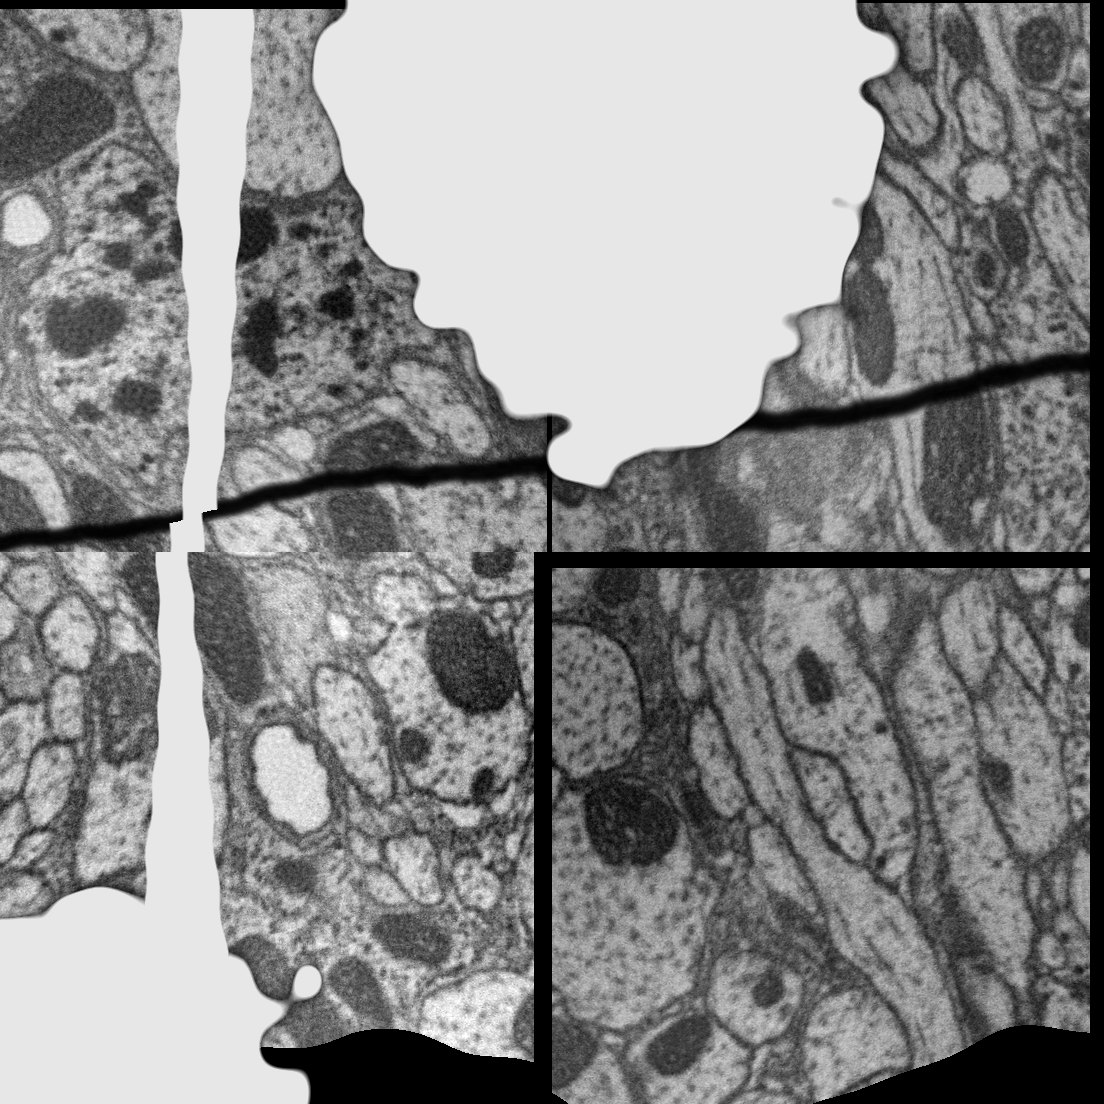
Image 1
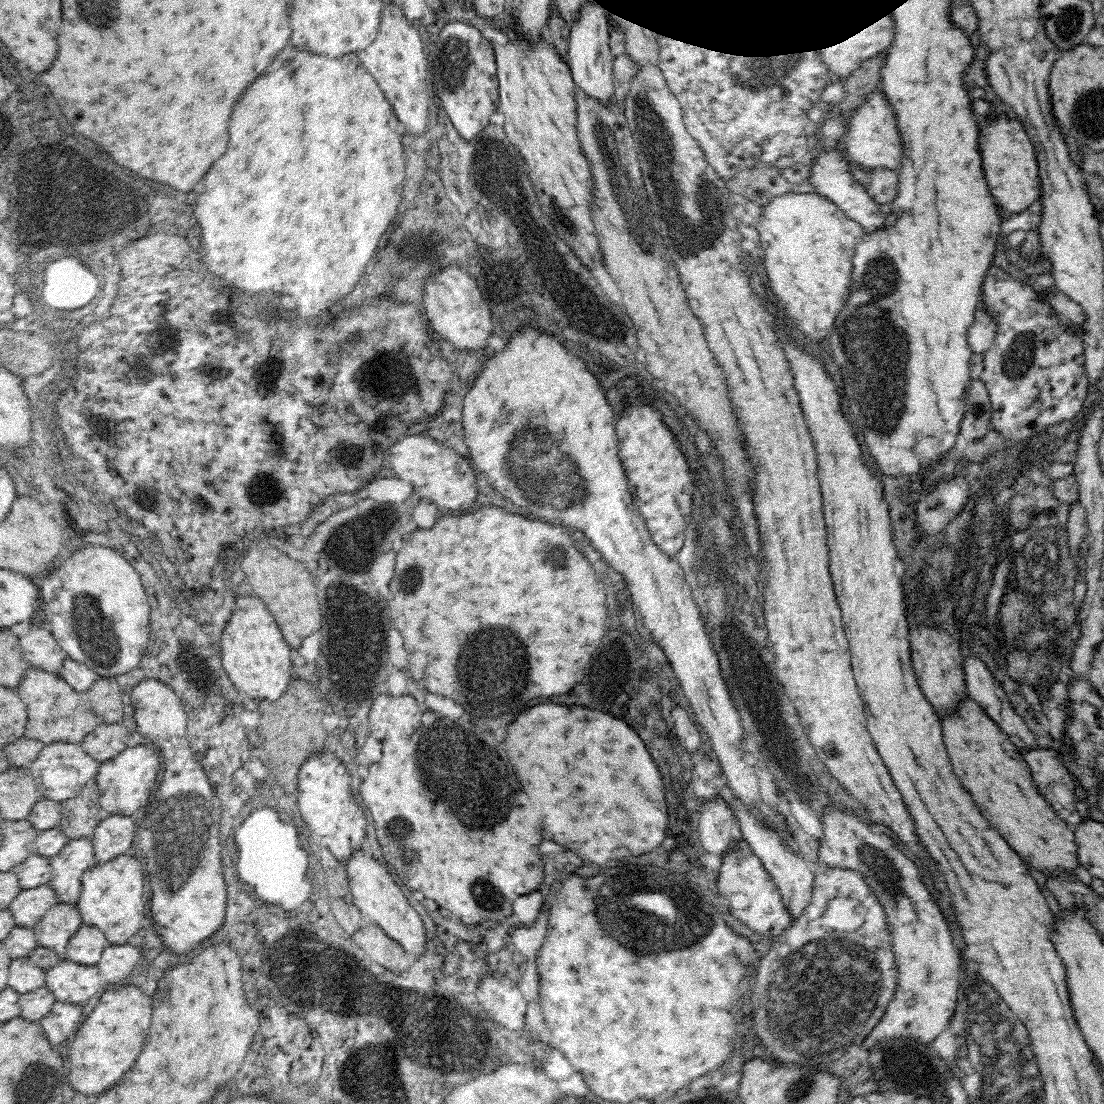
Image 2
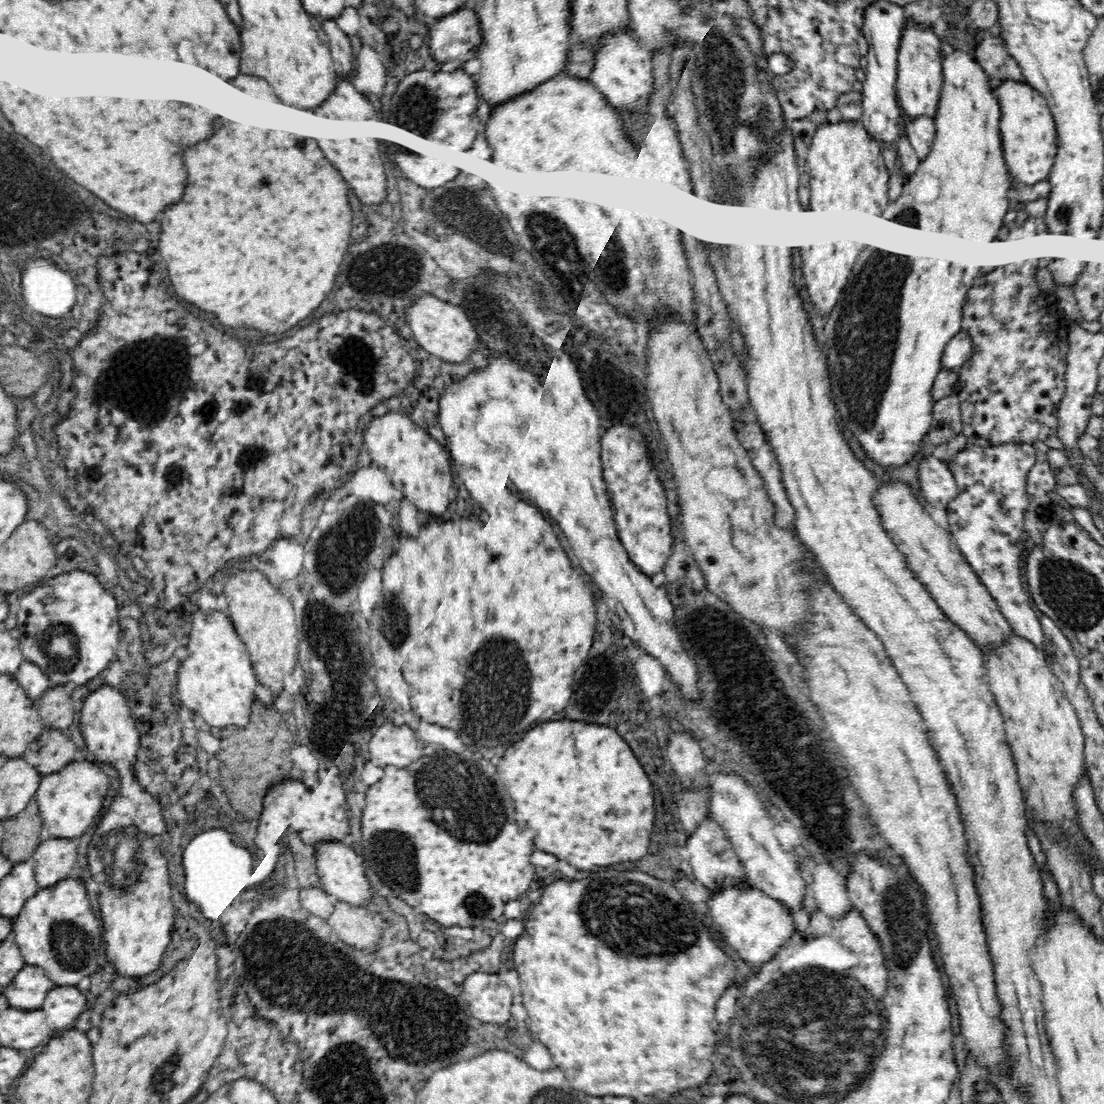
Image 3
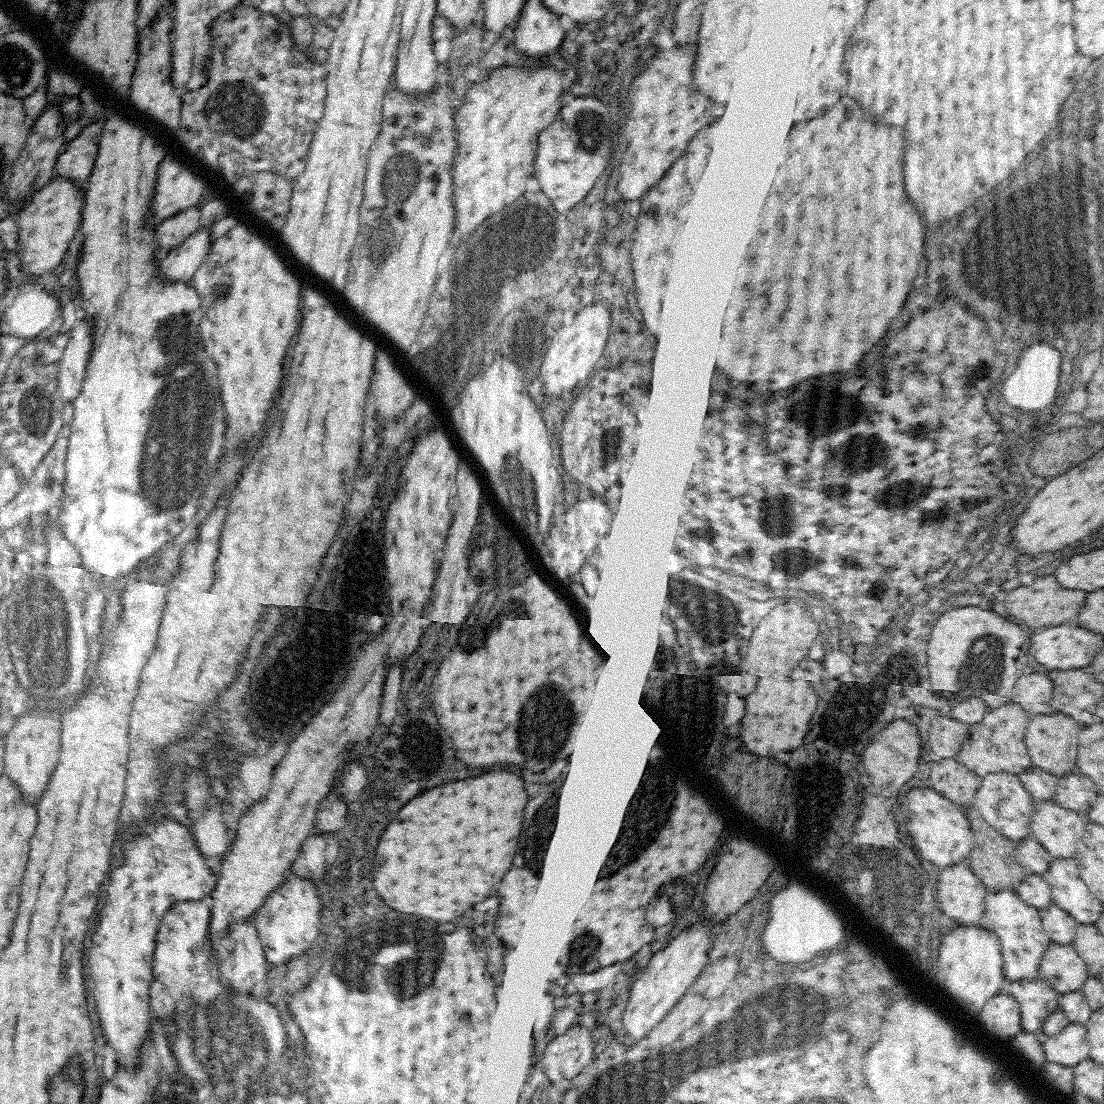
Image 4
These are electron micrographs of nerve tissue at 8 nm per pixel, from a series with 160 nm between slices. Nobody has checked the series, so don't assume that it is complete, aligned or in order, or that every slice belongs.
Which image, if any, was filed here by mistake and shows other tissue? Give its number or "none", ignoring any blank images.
none

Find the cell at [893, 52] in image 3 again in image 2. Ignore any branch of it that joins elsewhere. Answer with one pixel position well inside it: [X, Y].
[830, 174]

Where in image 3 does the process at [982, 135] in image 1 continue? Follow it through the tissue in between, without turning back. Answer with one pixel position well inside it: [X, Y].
[1030, 142]

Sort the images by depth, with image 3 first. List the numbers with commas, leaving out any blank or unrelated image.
3, 2, 4, 1

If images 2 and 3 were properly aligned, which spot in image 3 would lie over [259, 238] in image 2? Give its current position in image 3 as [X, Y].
[224, 257]

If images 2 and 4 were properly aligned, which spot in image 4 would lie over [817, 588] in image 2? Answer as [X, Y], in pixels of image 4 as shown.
[184, 653]

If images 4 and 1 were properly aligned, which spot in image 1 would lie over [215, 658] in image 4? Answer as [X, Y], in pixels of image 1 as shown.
[794, 492]

